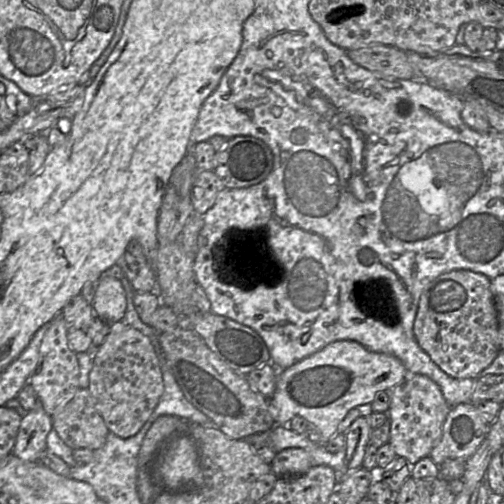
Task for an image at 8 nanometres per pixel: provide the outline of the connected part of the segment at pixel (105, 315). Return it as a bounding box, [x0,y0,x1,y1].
[92,276,127,323]

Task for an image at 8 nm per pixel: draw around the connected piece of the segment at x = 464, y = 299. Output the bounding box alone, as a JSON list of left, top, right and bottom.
[413,270,500,379]

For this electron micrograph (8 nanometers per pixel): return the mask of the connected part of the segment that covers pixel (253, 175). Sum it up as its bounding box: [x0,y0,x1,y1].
[212,136,272,189]

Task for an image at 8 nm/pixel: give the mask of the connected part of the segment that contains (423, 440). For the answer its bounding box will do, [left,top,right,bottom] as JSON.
[387,374,451,465]

